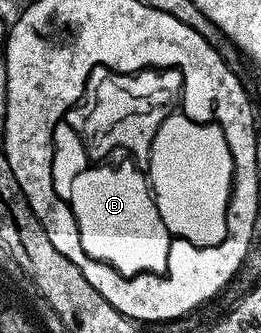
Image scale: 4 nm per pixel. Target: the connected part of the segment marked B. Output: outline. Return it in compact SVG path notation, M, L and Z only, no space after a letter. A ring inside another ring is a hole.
M101 163L80 175L73 185L74 224L82 230L85 252L113 261L123 271L133 271L129 259L131 241L119 241L119 235L151 235L151 270L164 274L171 263L169 231L159 215L148 178L133 167L105 167Z

